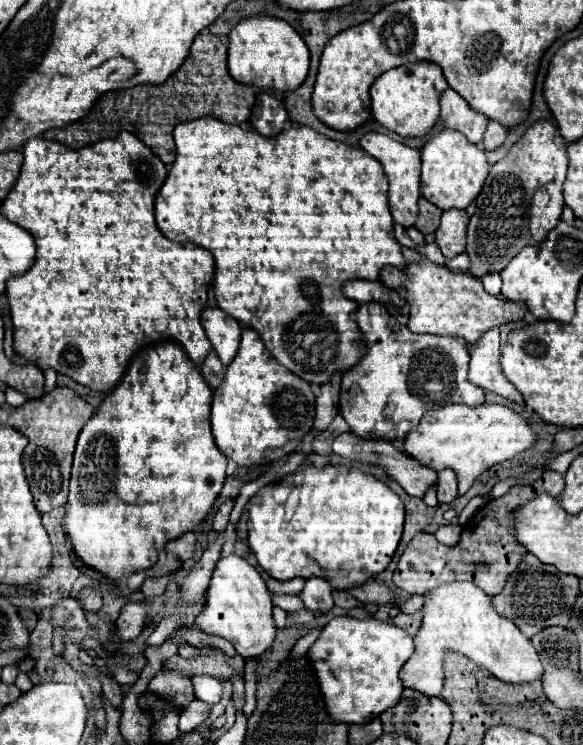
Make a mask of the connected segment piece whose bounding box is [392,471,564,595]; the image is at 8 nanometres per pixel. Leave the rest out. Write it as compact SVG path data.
M546 471L534 485L514 485L504 497L488 501L468 519L456 547L438 543L438 539L432 533L414 535L398 561L398 567L392 577L394 585L410 595L416 595L416 593L426 593L428 589L440 587L444 583L470 581L480 589L486 589L486 593L498 595L504 583L508 581L508 577L518 569L518 565L528 553L526 547L522 547L510 533L514 511L542 493L550 493L554 499L560 499L562 485L564 485L564 477L554 471Z

